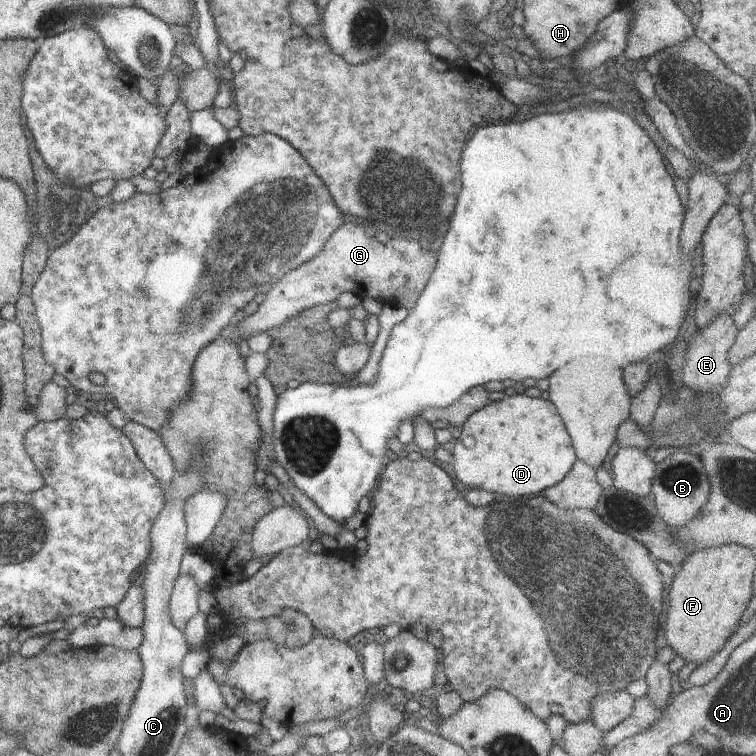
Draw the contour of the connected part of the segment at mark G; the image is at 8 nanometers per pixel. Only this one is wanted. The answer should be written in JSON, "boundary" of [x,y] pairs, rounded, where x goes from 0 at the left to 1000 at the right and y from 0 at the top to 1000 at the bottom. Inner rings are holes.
{"boundary":[[[468,294],[448,299],[434,315],[422,337],[386,356],[362,376],[339,413],[313,425],[311,433],[302,431],[303,451],[315,458],[317,450],[328,451],[333,443],[352,440],[357,434],[378,429],[384,421],[402,410],[421,403],[442,405],[444,394],[454,386],[466,386],[478,396],[487,392],[542,411],[569,370],[579,333],[558,333],[554,321],[548,320],[548,312],[540,312],[536,317],[522,313],[508,325],[485,302],[485,295]]]}

